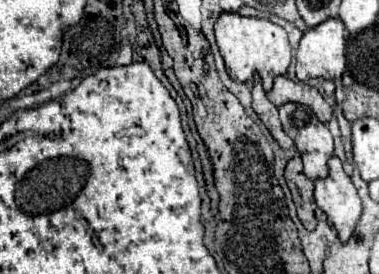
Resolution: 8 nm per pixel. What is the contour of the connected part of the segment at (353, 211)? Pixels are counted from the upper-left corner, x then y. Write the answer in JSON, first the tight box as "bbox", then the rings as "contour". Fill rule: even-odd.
{"bbox":[314,157,362,243],"contour":[[[332,157],[328,165],[330,165],[330,175],[326,179],[314,181],[316,183],[314,197],[318,207],[326,213],[328,223],[336,229],[338,239],[342,243],[348,243],[360,219],[362,203],[356,193],[356,187],[342,169],[340,159]]]}

